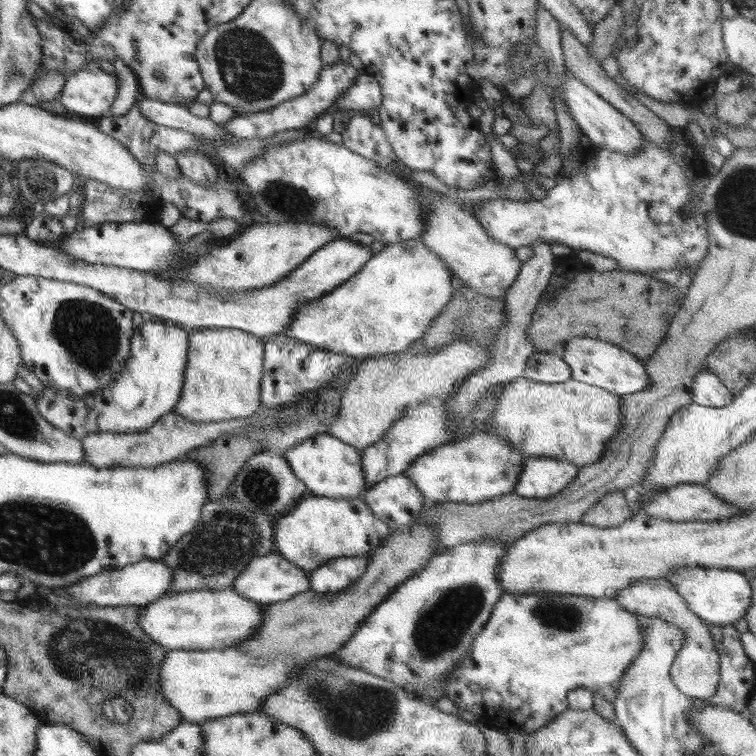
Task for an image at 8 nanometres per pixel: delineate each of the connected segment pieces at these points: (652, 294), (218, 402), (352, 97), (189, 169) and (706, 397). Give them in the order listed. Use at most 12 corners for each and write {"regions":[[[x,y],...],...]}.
{"regions":[[[579,267],[526,337],[576,336],[646,362],[685,296],[652,275]],[[240,329],[190,330],[172,412],[251,417],[264,346]],[[361,72],[334,101],[332,112],[366,113],[380,106],[382,92],[373,76]],[[192,150],[177,154],[180,172],[211,188],[218,178],[212,159]],[[704,368],[691,389],[694,403],[712,408],[732,404],[736,395]]]}

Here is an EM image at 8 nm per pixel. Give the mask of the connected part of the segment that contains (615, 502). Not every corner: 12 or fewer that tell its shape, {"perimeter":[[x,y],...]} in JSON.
{"perimeter":[[624,491],[602,495],[581,516],[598,528],[620,525],[632,516]]}

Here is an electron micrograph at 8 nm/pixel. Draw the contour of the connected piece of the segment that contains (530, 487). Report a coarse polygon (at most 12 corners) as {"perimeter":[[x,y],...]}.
{"perimeter":[[524,457],[512,493],[546,499],[579,467],[552,457]]}

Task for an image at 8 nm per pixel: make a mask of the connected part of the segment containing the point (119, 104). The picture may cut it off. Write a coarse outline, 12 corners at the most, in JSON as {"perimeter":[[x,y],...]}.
{"perimeter":[[120,57],[112,64],[119,86],[108,113],[122,116],[132,107],[141,87]]}

